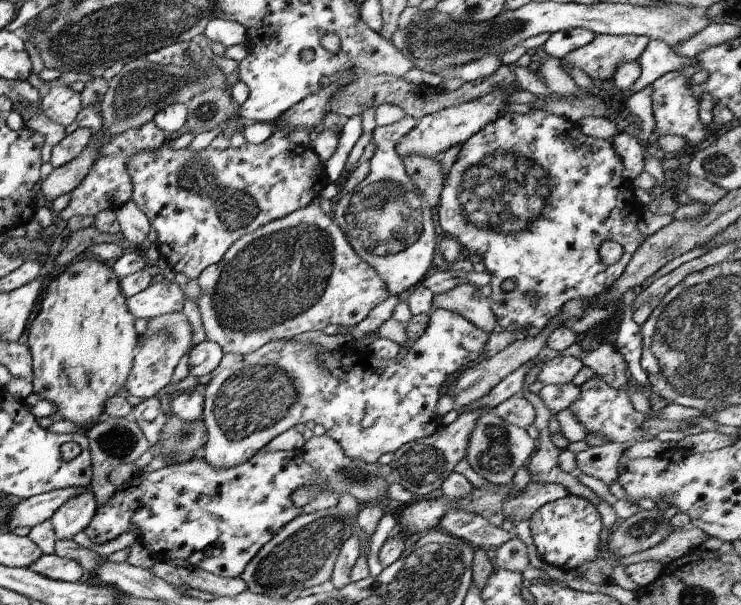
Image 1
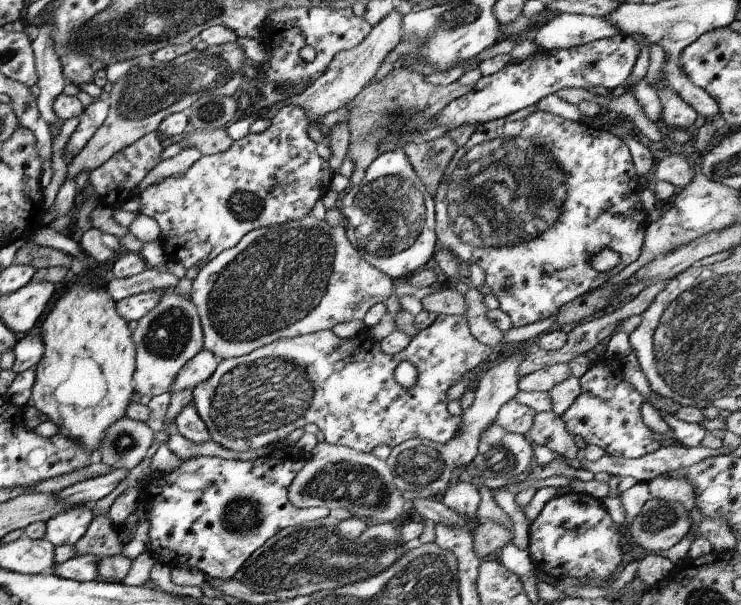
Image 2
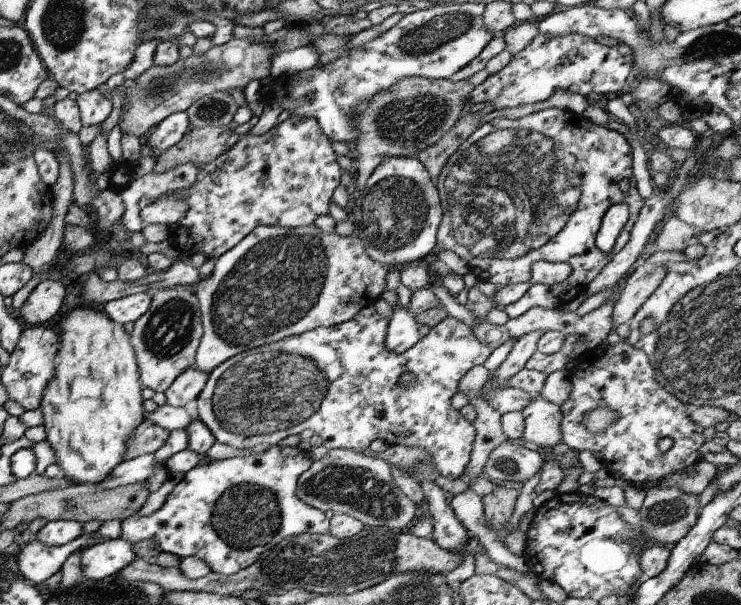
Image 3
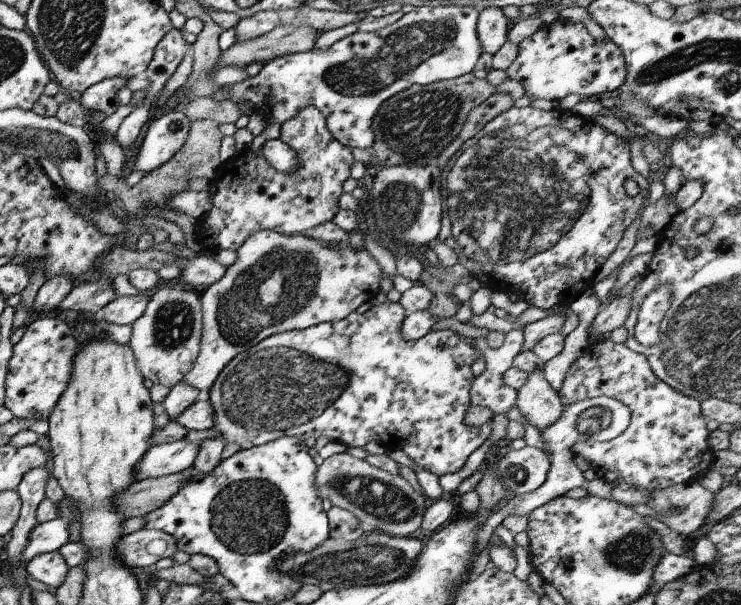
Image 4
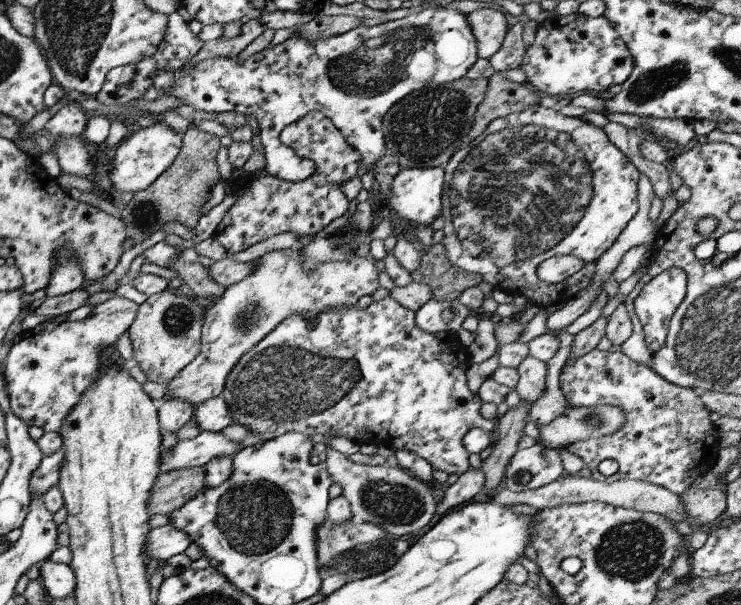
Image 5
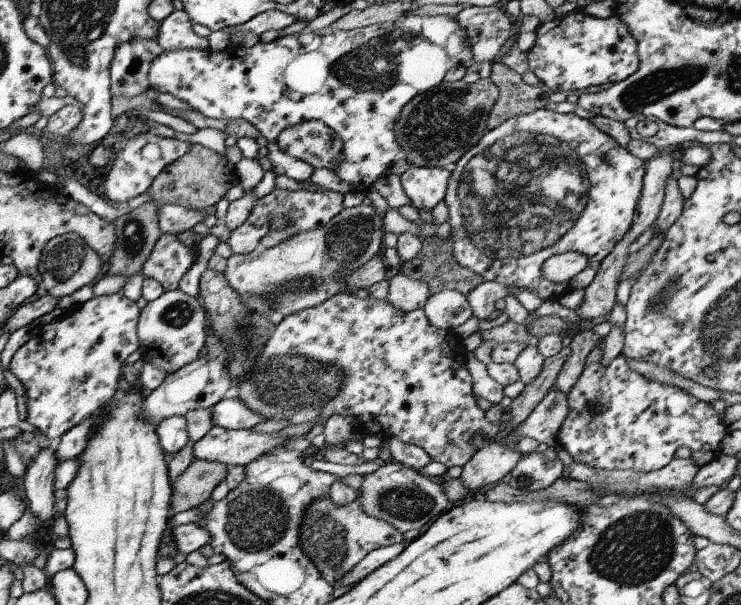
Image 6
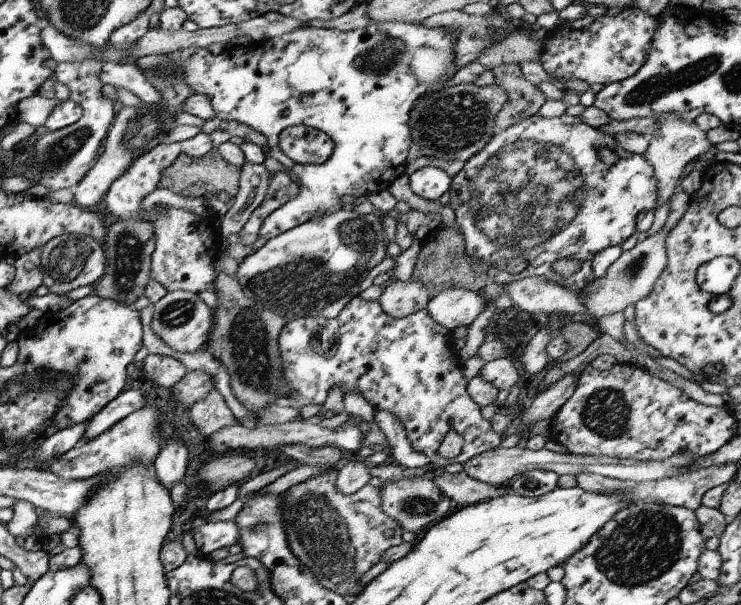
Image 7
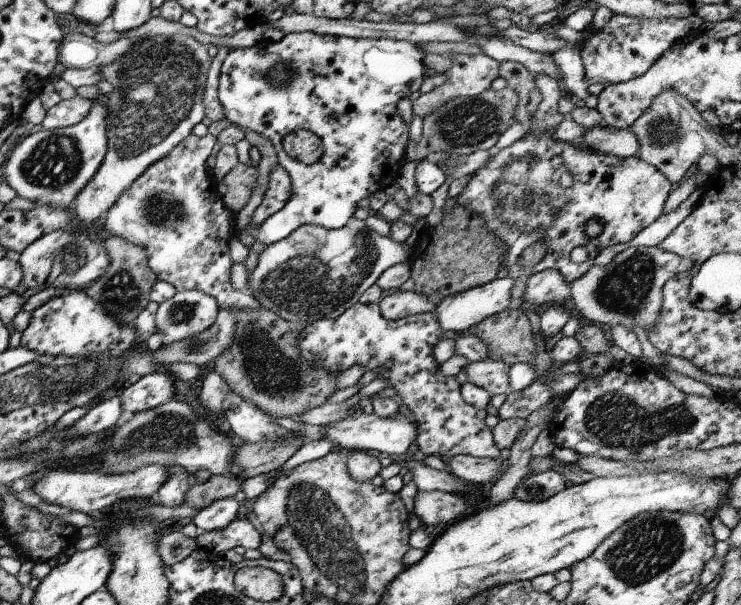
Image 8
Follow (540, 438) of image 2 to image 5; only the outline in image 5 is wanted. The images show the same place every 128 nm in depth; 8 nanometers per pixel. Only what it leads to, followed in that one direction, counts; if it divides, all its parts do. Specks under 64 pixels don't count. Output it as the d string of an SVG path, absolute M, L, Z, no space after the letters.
M527 355L516 370L518 381L514 390L519 397L519 402L529 402L529 408L531 408L531 404L545 390L546 363Z

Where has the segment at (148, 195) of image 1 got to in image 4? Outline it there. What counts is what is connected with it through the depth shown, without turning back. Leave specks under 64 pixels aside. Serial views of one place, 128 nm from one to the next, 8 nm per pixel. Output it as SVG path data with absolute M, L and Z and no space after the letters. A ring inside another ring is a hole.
M313 106L302 108L295 118L290 118L280 124L279 139L283 144L287 144L291 150L297 154L297 160L301 163L295 166L291 172L279 172L269 166L265 161L261 150L255 152L245 150L232 156L224 164L219 164L217 174L213 174L211 179L211 190L208 191L211 198L211 208L207 214L203 214L198 221L196 232L200 245L209 251L219 250L237 250L243 240L259 230L271 230L279 234L296 234L305 232L309 228L315 228L327 220L331 220L337 214L337 199L341 192L341 184L349 177L349 168L353 164L351 150L346 146L341 146L329 134L325 126L324 116ZM242 160L247 160L248 166L246 172L239 172L239 166Z

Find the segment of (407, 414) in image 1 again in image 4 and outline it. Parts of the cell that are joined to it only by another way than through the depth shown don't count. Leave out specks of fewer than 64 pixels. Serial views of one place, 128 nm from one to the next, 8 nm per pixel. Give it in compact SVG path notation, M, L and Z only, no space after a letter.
M385 301L382 304L371 305L371 307L358 314L353 311L347 314L345 318L335 322L325 321L315 326L307 327L301 330L290 330L279 334L272 334L264 338L261 342L250 346L247 350L235 355L225 366L223 370L219 370L215 382L211 388L207 390L207 402L211 404L213 410L213 423L211 430L215 432L216 436L222 439L224 444L234 443L239 447L239 450L245 450L263 443L288 436L305 440L305 438L319 438L324 436L329 441L339 442L346 447L364 446L367 442L375 440L379 442L387 450L401 450L403 454L407 455L419 465L423 470L431 472L435 476L442 476L444 474L453 474L457 472L465 464L467 456L478 448L481 443L489 437L491 430L490 423L485 423L479 426L469 426L463 424L463 414L469 408L469 388L474 379L470 371L470 366L477 360L482 358L479 350L475 349L471 343L471 338L464 338L459 336L456 332L449 329L430 331L425 336L417 340L405 340L399 334L401 322L404 318L404 310L398 302L391 303Z

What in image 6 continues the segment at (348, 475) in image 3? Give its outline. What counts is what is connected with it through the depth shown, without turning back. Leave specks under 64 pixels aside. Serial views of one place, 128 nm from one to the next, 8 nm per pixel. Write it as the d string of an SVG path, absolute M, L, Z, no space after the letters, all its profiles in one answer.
M394 461L384 462L375 472L363 474L361 478L363 481L356 490L356 497L359 498L363 514L384 520L400 533L413 528L422 530L452 505L435 482L419 471Z

